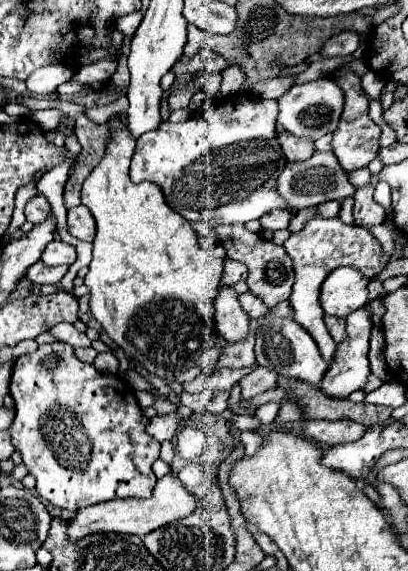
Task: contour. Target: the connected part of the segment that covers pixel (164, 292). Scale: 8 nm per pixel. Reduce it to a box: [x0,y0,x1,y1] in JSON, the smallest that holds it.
[82,119,224,379]

